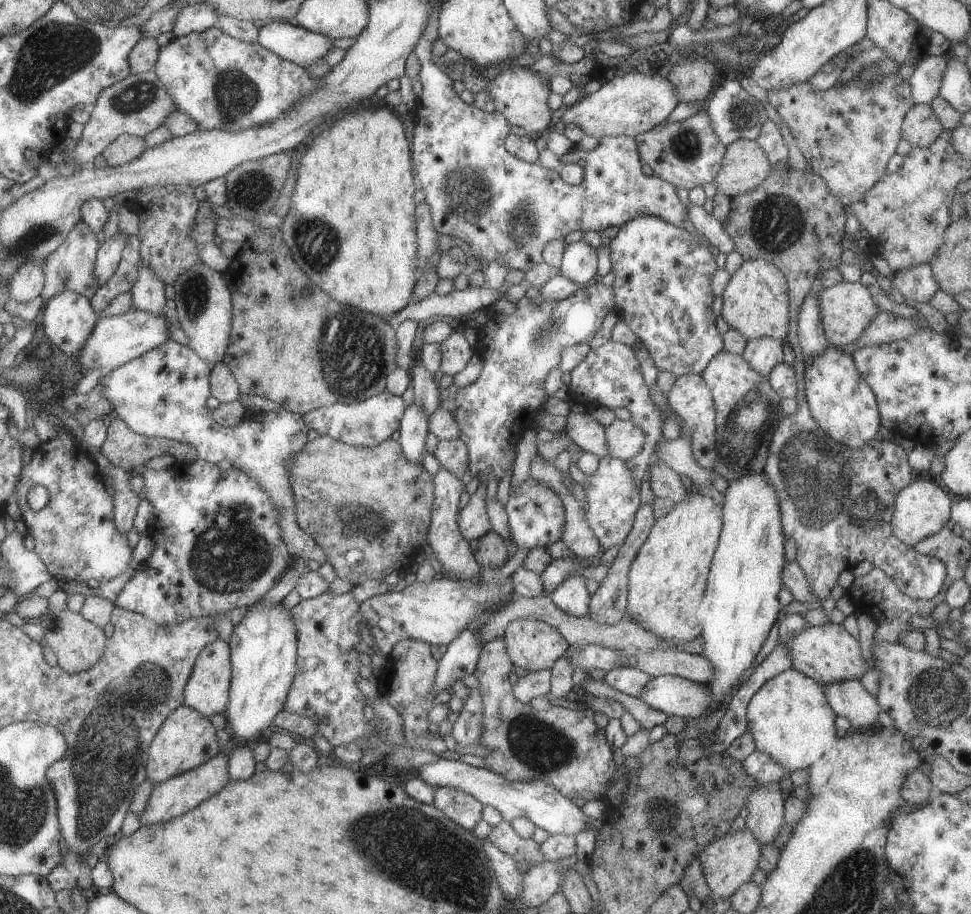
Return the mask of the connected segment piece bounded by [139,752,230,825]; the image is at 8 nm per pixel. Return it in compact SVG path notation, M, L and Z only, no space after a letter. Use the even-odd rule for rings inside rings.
M218 752L203 764L154 785L146 802L145 810L139 816L140 822L146 825L162 823L170 818L181 816L201 801L207 800L212 794L221 790L229 781L228 755Z

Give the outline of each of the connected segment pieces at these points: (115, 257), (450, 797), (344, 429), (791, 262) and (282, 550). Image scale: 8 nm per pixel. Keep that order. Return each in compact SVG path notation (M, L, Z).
M118 232L110 238L105 239L98 246L92 270L94 281L98 285L98 288L104 285L116 271L117 265L122 257L121 251L125 244L124 240L126 236Z
M449 787L434 789L432 805L461 828L473 832L473 827L481 820L484 805L473 796Z
M386 390L368 399L353 404L335 403L328 407L319 407L302 415L308 429L315 430L319 437L328 436L340 443L354 447L374 447L389 439L398 430L404 413L401 397L393 396Z
M772 168L753 190L730 199L729 214L720 222L743 261L766 260L785 277L790 316L785 340L791 344L794 354L792 369L795 376L804 375L804 362L797 338L800 304L811 290L815 274L841 263L839 256L843 249L840 242L847 215L844 207L831 194L825 181L809 168L800 172L791 168Z
M199 458L190 463L177 462L169 468L153 470L141 468L143 478L142 493L145 494L152 509L152 521L149 525L147 534L154 542L154 549L140 568L137 568L133 578L127 580L123 588L119 591L114 600L115 607L121 607L134 613L139 613L154 622L156 625L179 624L181 621L195 618L217 615L218 613L228 613L233 608L244 610L246 607L257 603L262 596L283 576L288 566L291 564L291 556L288 553L286 544L282 539L281 527L278 521L278 512L274 502L268 497L264 488L260 484L249 478L242 470L231 467L229 470L219 470L214 464L209 464Z

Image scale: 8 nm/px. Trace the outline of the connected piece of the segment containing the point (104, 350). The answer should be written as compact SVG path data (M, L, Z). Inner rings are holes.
M130 308L126 313L112 317L98 317L93 330L86 336L78 357L75 358L82 372L100 368L102 373L119 368L122 364L137 358L154 346L168 339L164 316L156 317L145 311Z

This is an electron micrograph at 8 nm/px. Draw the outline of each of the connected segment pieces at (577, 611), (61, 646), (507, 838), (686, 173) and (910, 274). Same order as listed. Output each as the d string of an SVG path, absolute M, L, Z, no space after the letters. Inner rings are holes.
M581 575L569 576L548 594L551 602L571 616L587 615L590 594L585 589L585 579Z
M66 608L54 613L45 612L39 625L44 629L46 644L56 656L56 664L69 674L91 668L105 650L106 638L102 628L87 622L80 612L72 612Z
M503 821L491 829L486 838L494 847L508 854L515 862L528 862L530 865L543 863L546 858L541 854L540 846L532 839L521 838L508 821Z
M700 110L681 121L663 121L644 133L633 137L640 160L647 163L654 175L675 188L689 190L694 186L713 183L720 171L724 145L713 132L710 116Z
M929 261L896 270L893 274L892 286L894 292L898 291L903 296L904 302L912 304L915 304L916 302L927 303L938 289L938 284L934 279L934 274L931 270Z

